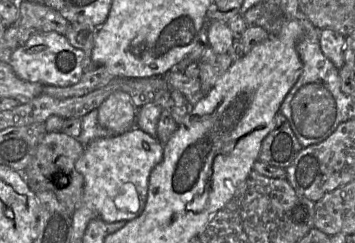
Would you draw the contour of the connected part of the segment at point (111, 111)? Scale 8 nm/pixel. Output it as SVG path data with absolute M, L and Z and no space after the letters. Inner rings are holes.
M116 91L98 108L98 123L103 128L121 134L136 127L137 110L129 94Z

